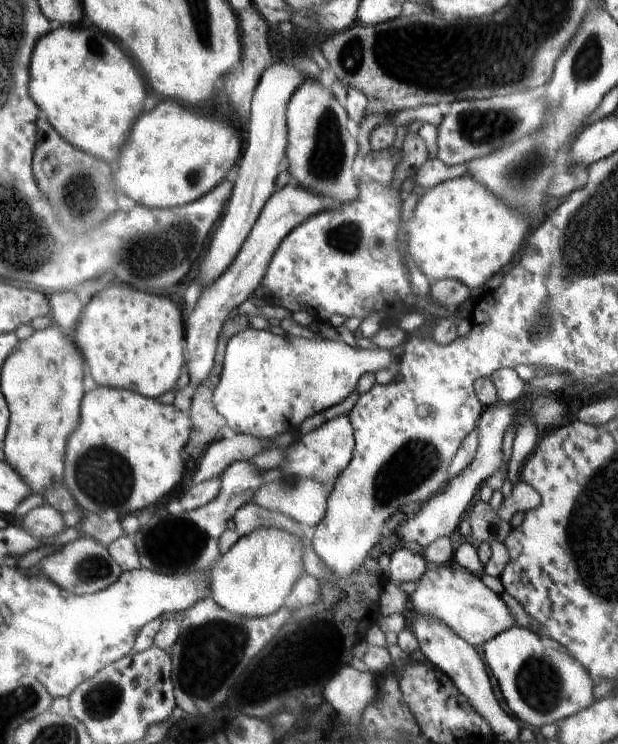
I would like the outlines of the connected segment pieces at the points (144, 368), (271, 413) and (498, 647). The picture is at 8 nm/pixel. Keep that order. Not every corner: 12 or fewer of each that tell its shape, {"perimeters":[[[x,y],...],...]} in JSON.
{"perimeters":[[[104,286],[74,338],[98,386],[155,399],[184,364],[180,310]],[[230,338],[214,406],[274,439],[343,403],[388,349]],[[516,625],[483,661],[527,727],[596,702],[566,648]]]}

